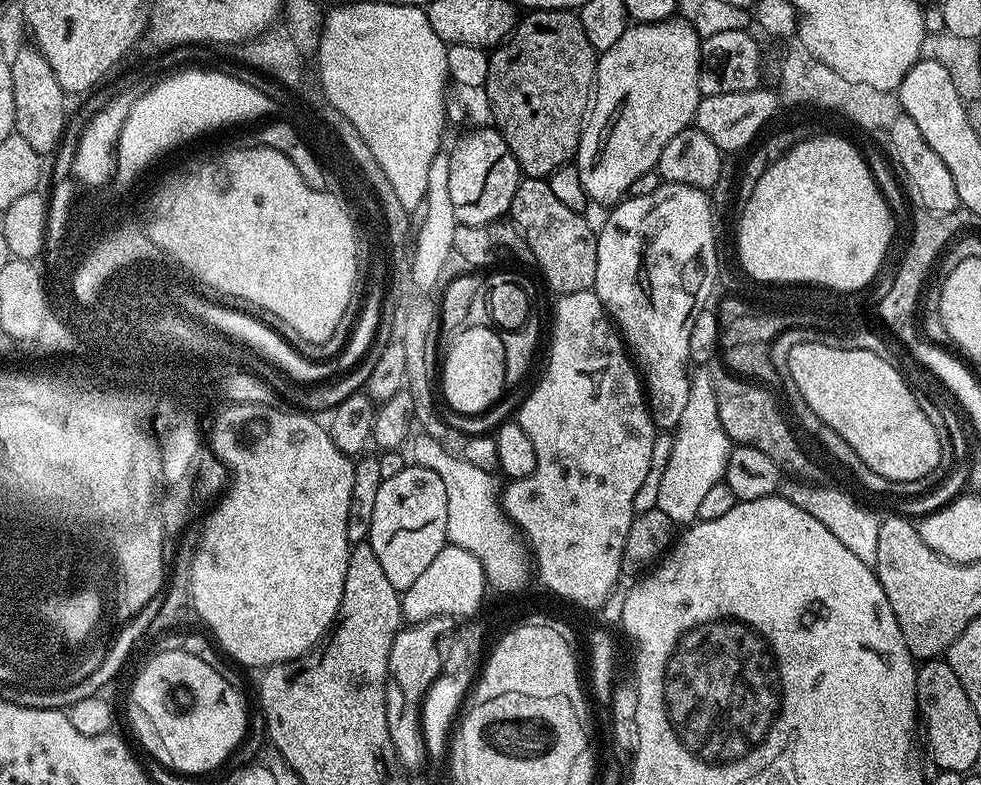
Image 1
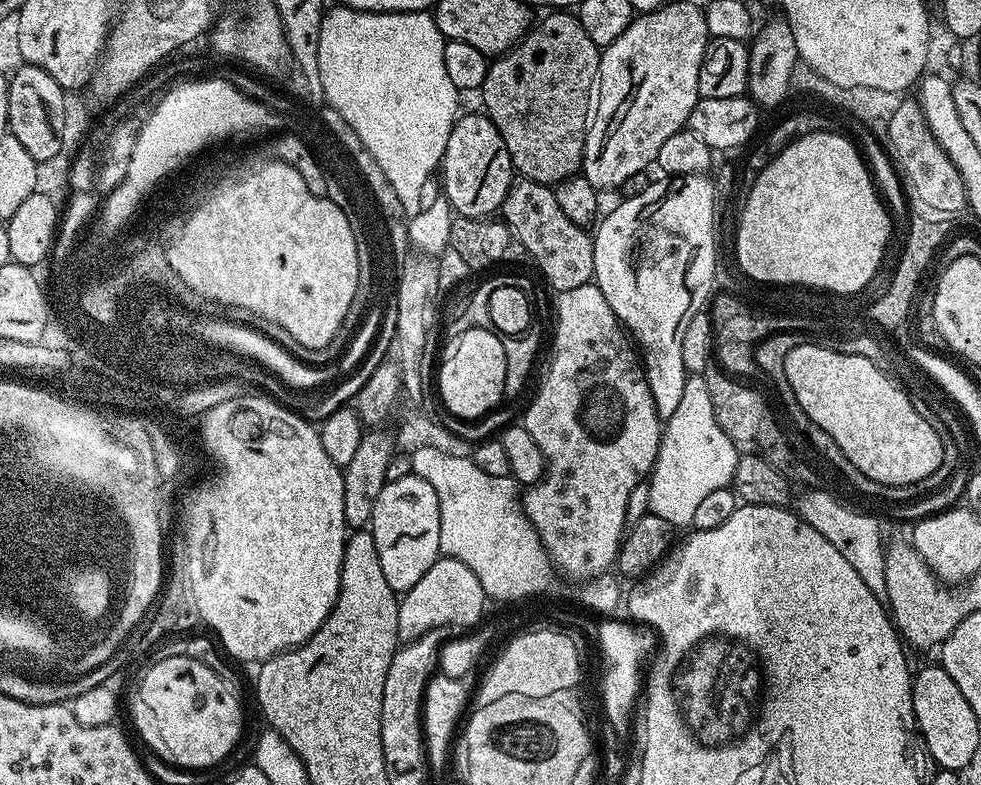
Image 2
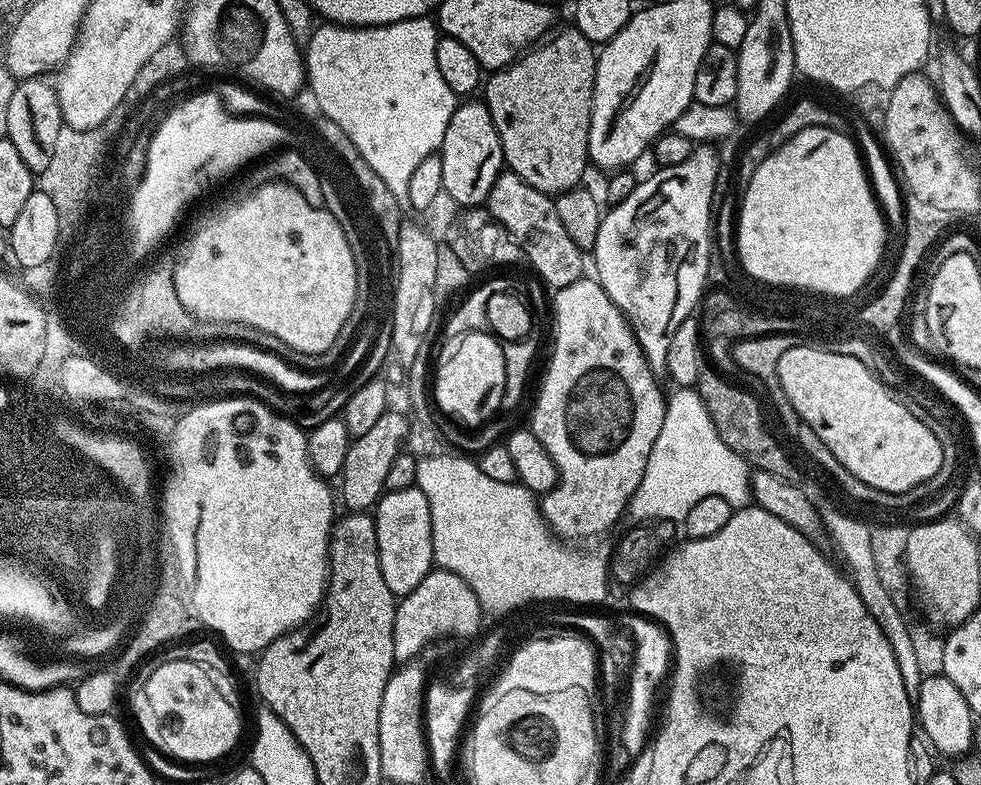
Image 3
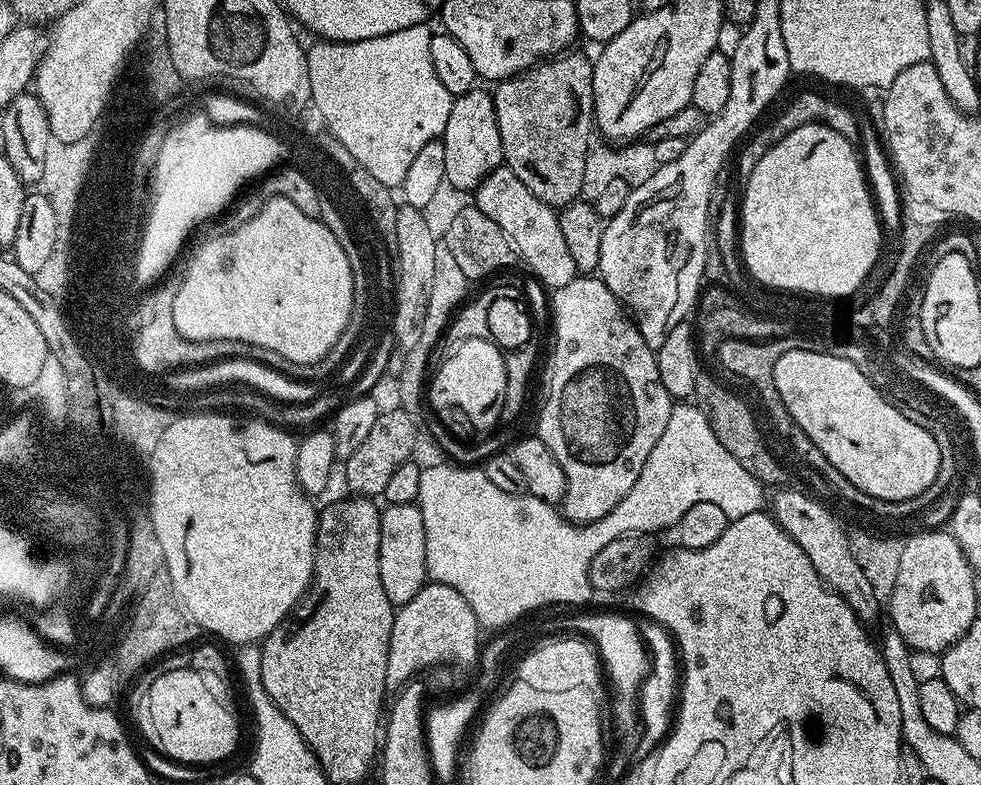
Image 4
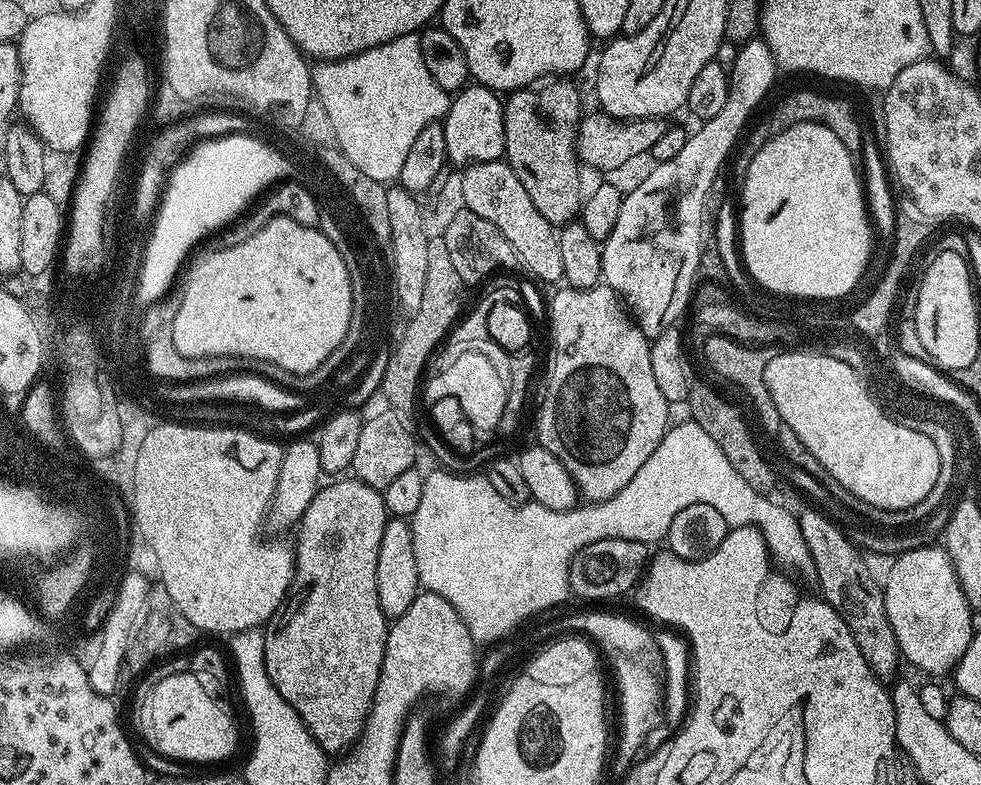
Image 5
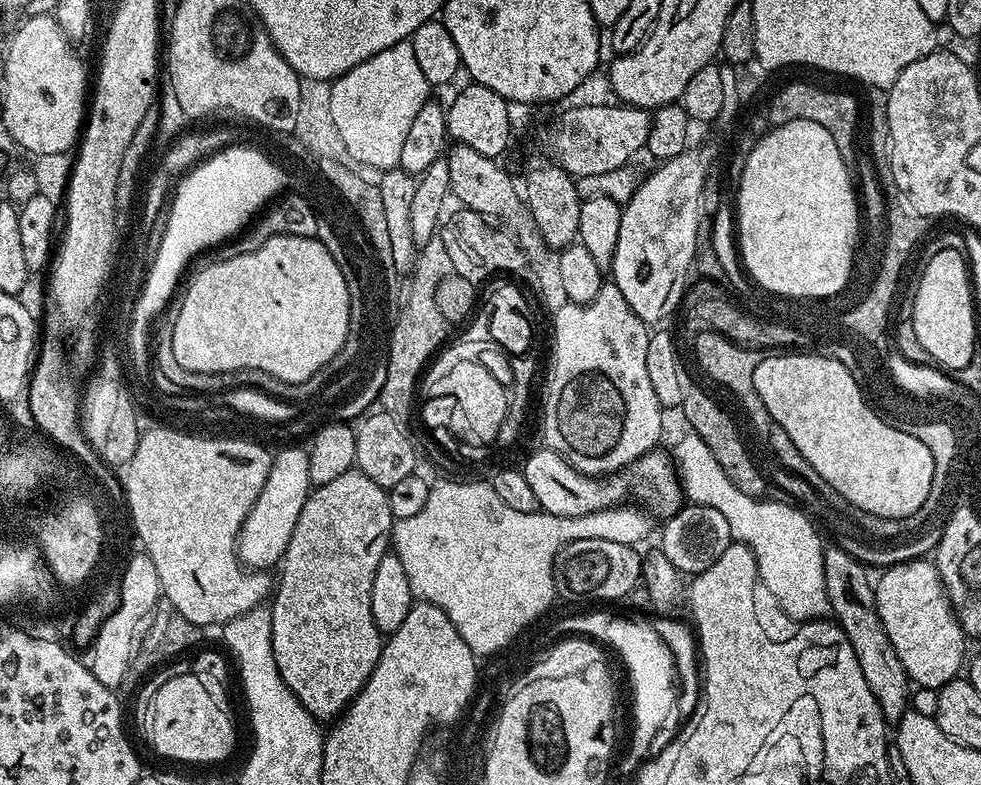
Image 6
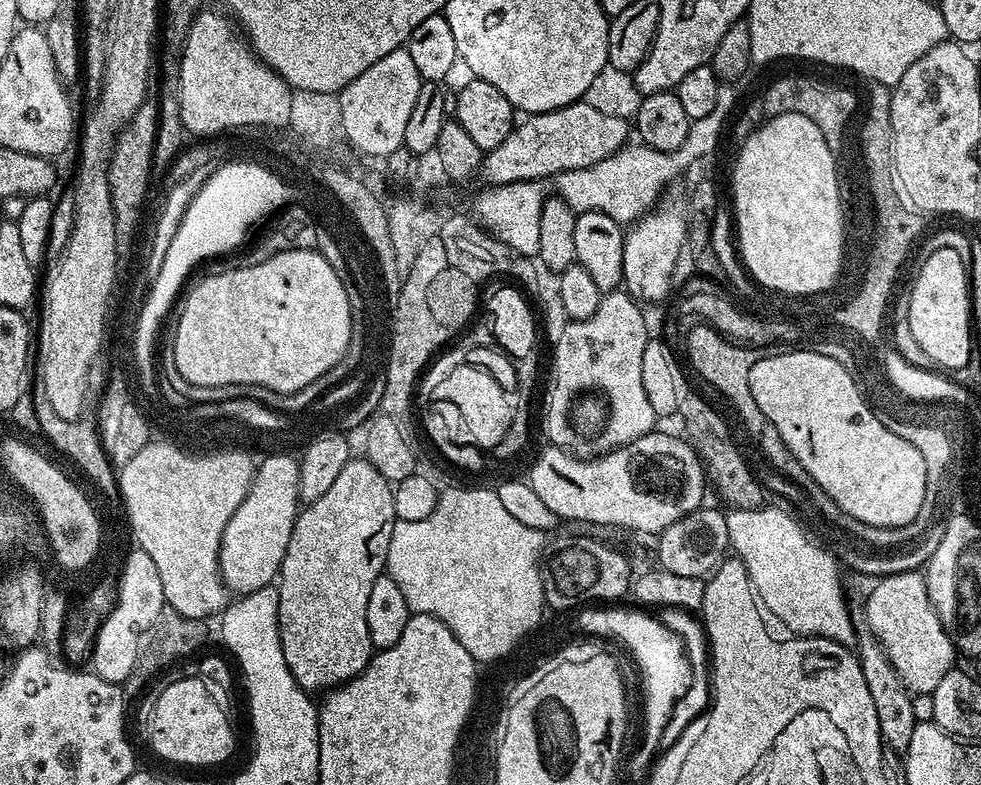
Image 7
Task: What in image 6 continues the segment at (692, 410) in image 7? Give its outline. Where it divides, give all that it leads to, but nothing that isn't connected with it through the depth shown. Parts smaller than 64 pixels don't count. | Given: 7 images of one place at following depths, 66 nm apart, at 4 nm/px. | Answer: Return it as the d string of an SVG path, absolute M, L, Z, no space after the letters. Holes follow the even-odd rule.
M689 378L684 384L686 390L686 398L682 405L682 413L688 419L691 431L698 437L702 438L702 442L706 442L706 446L710 446L710 454L714 454L714 458L718 458L718 466L722 466L722 470L726 470L726 474L734 482L734 486L738 486L738 490L742 490L742 494L750 494L757 498L763 497L764 492L764 476L760 473L758 465L752 461L752 456L748 453L748 448L744 445L744 440L740 437L740 432L736 429L736 424L732 421L732 416L711 396L708 392L703 392L696 385L696 380Z

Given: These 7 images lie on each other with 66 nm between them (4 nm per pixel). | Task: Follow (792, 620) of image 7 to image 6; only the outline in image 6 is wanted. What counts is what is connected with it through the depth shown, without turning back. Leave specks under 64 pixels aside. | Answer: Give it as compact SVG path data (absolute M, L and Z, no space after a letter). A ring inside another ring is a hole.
M687 434L676 444L674 459L678 465L680 482L684 485L685 497L693 504L712 506L719 513L726 516L730 524L730 534L733 541L747 544L748 549L756 556L756 575L762 588L765 588L774 599L780 603L780 608L795 622L807 622L819 620L829 615L828 591L826 590L826 574L824 573L824 549L825 541L820 541L814 525L808 521L809 513L803 507L795 508L792 504L783 504L780 500L768 500L769 498L757 498L750 494L742 494L738 486L718 466L718 458L710 454L710 446L702 442L695 434Z

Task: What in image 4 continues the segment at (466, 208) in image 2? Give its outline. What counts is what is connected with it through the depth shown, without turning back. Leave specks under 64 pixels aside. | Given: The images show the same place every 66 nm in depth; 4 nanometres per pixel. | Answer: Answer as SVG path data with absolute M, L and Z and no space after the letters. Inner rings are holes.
M474 87L466 94L455 97L450 106L450 118L446 118L446 130L442 137L446 152L445 181L449 185L452 183L460 192L471 193L477 189L492 171L500 167L504 158L502 138L498 134L498 118L494 114L492 92L488 90L483 92L482 88Z

